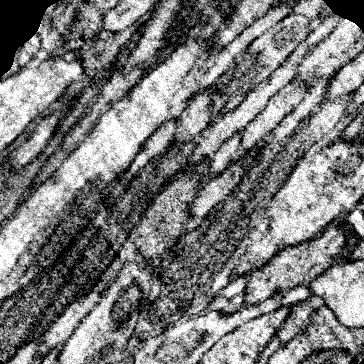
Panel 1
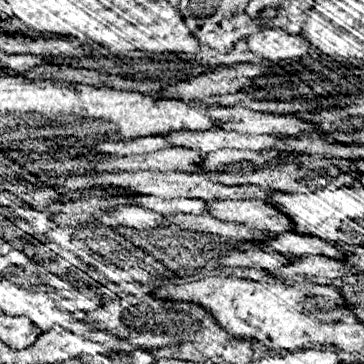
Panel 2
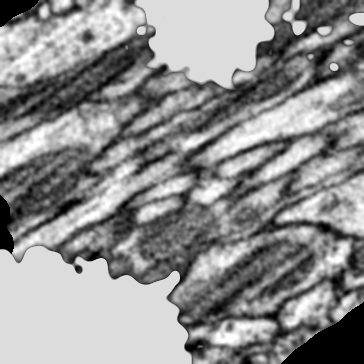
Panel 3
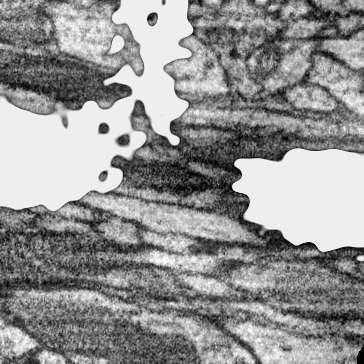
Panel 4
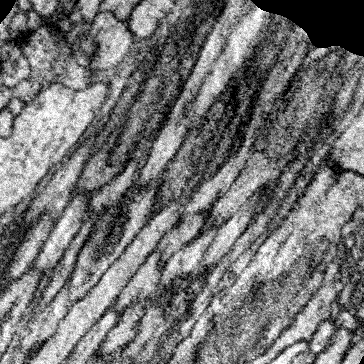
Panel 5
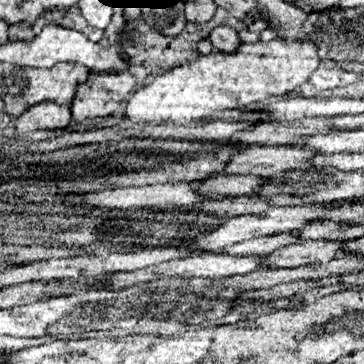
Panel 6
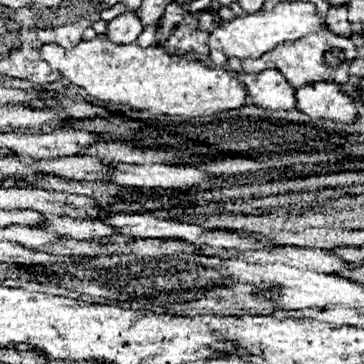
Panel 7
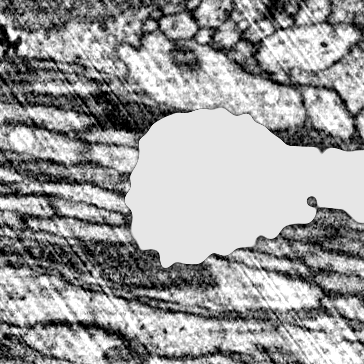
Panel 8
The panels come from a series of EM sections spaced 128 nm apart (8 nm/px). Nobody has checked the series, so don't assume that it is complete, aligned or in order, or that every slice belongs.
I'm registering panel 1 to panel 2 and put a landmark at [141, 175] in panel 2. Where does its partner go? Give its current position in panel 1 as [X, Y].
[154, 193]

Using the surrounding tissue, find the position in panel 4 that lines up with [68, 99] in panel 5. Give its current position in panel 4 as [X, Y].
[208, 75]

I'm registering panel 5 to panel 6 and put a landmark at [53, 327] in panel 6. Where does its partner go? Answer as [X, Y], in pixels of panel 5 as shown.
[340, 127]

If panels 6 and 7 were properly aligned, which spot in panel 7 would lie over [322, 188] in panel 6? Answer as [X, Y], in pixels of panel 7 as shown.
[43, 177]

